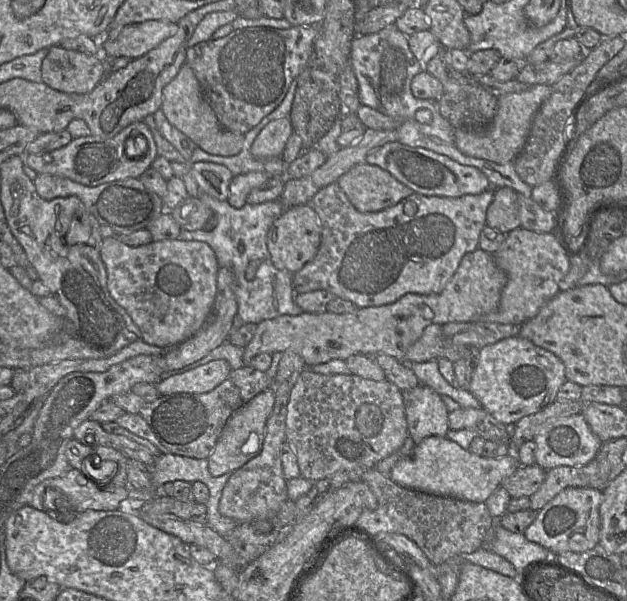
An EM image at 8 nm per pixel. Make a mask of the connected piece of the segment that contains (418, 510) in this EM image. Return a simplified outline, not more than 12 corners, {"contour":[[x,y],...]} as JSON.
{"contour":[[375,468],[356,524],[405,535],[433,565],[486,545],[484,502],[405,488]]}

